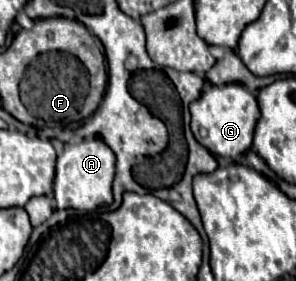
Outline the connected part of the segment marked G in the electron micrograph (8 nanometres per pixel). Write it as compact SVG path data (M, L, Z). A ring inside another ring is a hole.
M243 84L209 86L195 102L189 104L191 132L195 140L205 146L211 154L235 158L249 150L253 142L253 130L259 120L259 106L255 96Z

